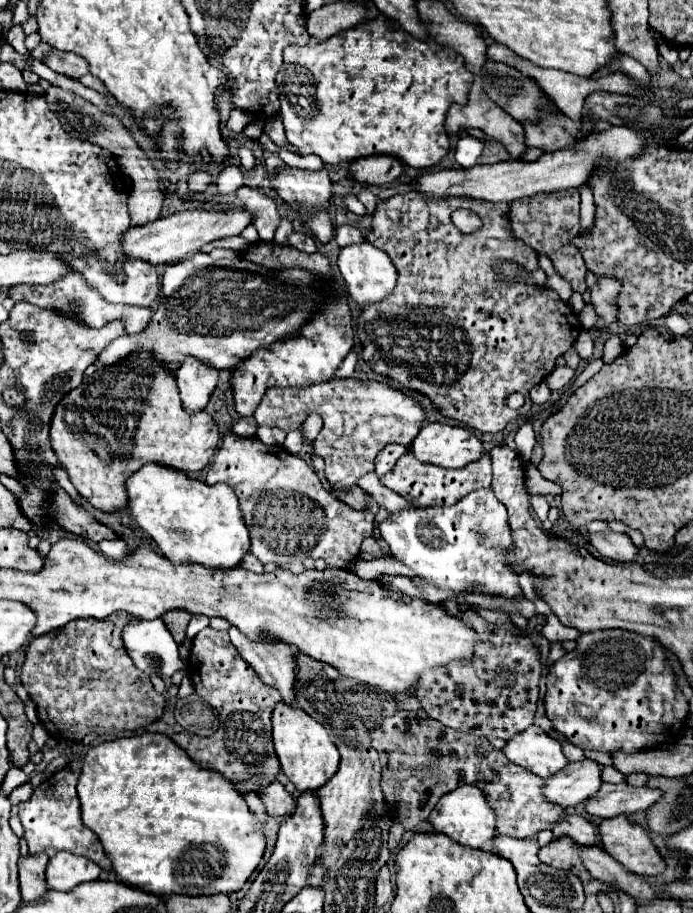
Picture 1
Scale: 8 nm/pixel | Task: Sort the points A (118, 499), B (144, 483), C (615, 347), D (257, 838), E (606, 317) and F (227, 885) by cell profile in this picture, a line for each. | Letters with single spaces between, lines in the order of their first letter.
A
B
C
D F
E

